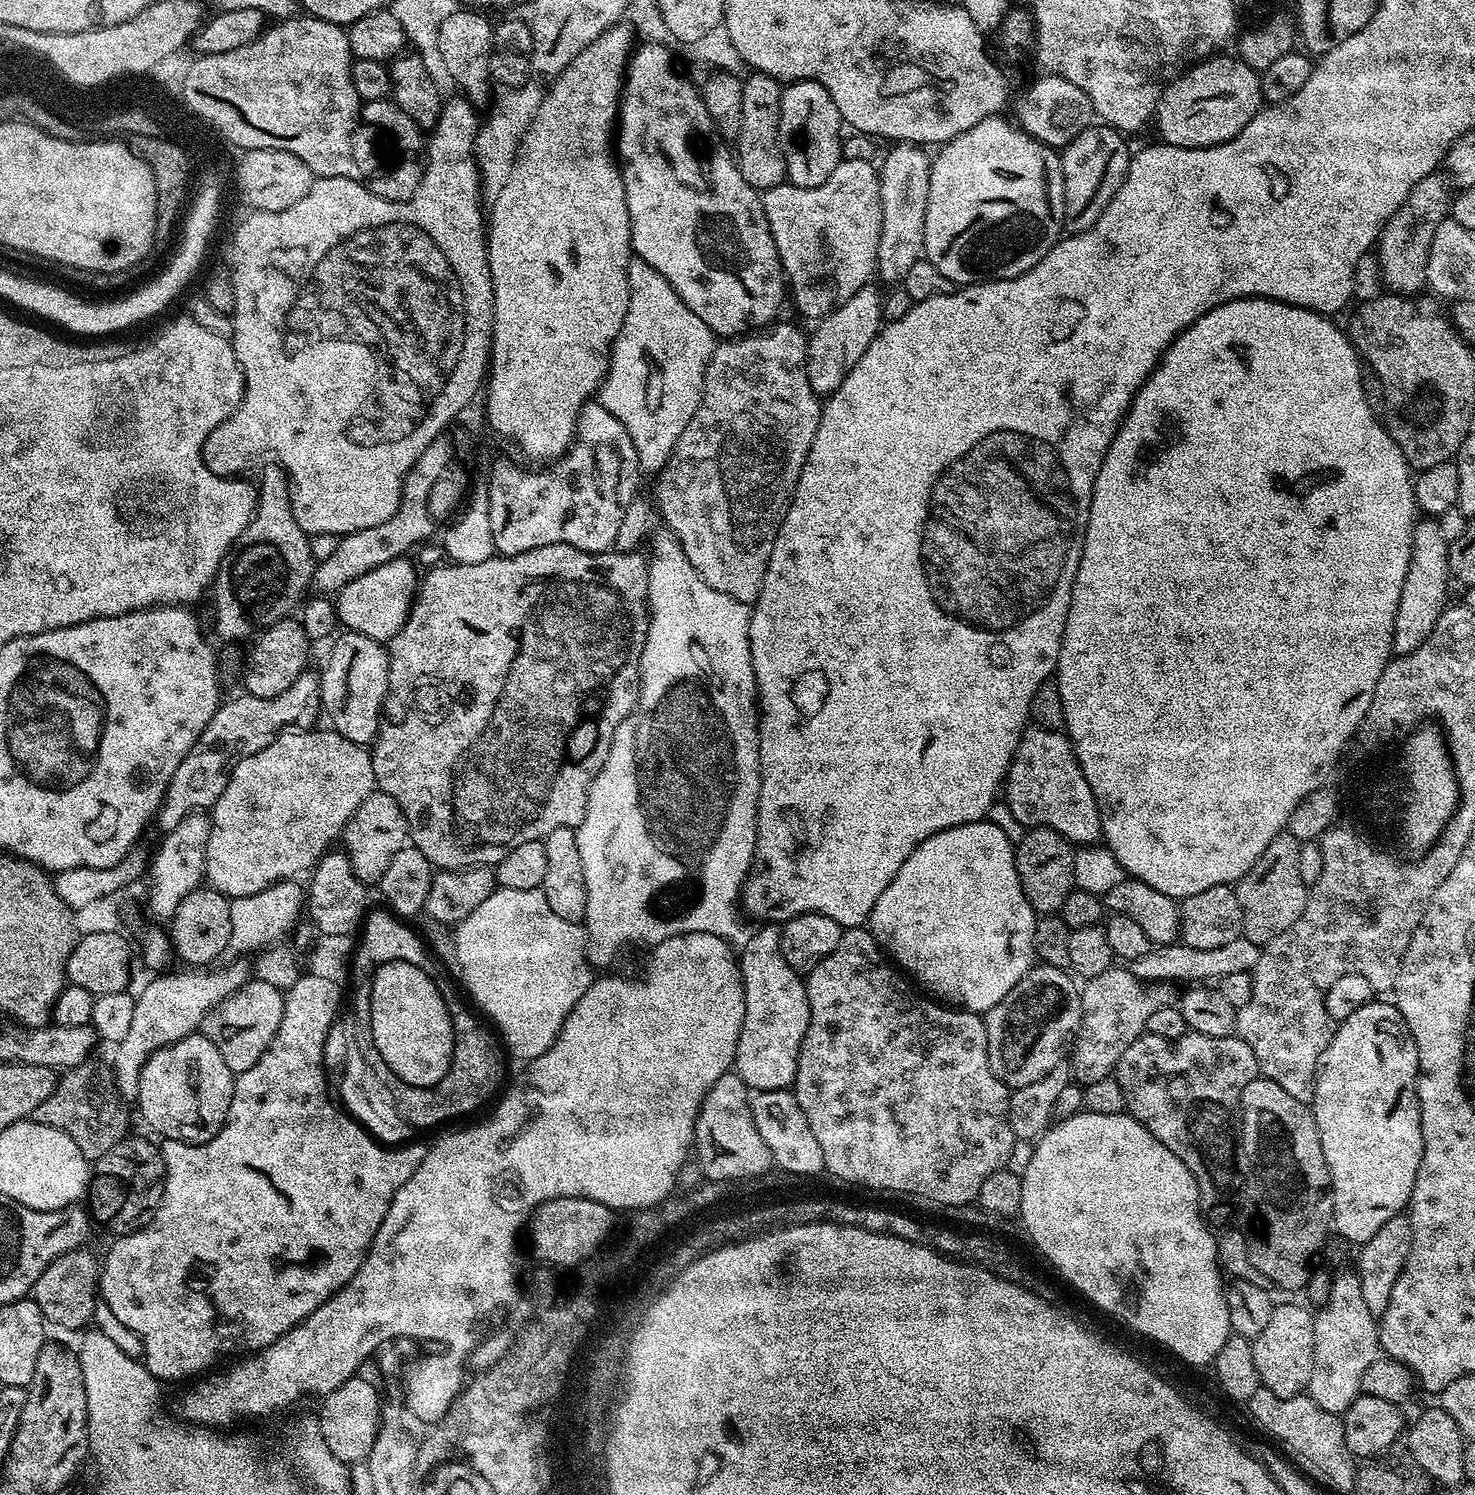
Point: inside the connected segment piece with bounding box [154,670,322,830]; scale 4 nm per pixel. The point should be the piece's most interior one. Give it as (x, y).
(241, 727)

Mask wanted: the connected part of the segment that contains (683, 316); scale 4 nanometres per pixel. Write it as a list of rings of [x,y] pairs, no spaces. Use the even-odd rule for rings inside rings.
[[[629,260],[628,309],[622,330],[610,349],[608,372],[600,385],[598,402],[626,426],[645,473],[658,474],[664,469],[678,438],[682,438],[682,430],[694,418],[713,347],[714,334],[682,302],[670,282],[645,260]]]

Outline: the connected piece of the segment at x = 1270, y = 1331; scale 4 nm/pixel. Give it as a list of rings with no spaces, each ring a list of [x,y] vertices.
[[[1280,1304],[1273,1307],[1266,1330],[1252,1340],[1254,1367],[1266,1390],[1274,1390],[1278,1398],[1299,1396],[1307,1389],[1314,1370],[1314,1316],[1300,1304]]]

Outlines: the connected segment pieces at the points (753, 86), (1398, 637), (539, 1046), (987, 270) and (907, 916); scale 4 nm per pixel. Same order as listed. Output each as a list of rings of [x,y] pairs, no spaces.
[[[752,70],[747,74],[742,80],[742,124],[734,141],[734,159],[736,169],[752,188],[767,190],[786,180],[778,130],[782,84],[764,72]]]
[[[1436,518],[1417,519],[1412,529],[1412,561],[1406,574],[1406,582],[1402,582],[1402,598],[1398,598],[1398,614],[1394,618],[1394,638],[1392,651],[1396,656],[1408,656],[1434,630],[1438,618],[1449,607],[1448,584],[1450,573],[1448,571],[1449,537],[1444,537],[1440,529],[1441,521]]]
[[[497,887],[490,898],[486,898],[486,902],[474,910],[474,914],[455,925],[454,935],[456,968],[464,979],[463,987],[466,992],[468,987],[467,995],[471,1003],[493,1020],[491,1023],[503,1047],[511,1055],[513,1052],[521,1062],[546,1054],[546,1050],[550,1050],[558,1038],[568,1012],[574,1010],[578,998],[586,994],[594,979],[593,965],[588,963],[588,937],[583,923],[571,924],[566,922],[566,918],[558,918],[558,914],[550,910],[550,902],[546,902],[541,889],[510,890]]]
[[[1003,115],[988,116],[978,126],[974,126],[965,132],[959,132],[953,140],[948,141],[939,149],[937,156],[931,157],[930,163],[930,190],[928,191],[928,205],[926,206],[926,222],[924,223],[924,256],[946,278],[950,278],[958,286],[967,286],[969,284],[985,284],[988,280],[1009,280],[1015,276],[1026,274],[1047,254],[1061,239],[1064,232],[1064,179],[1062,178],[1062,166],[1057,149],[1048,147],[1047,144],[1024,131],[1019,123],[1011,119],[1003,120]]]
[[[982,819],[923,840],[902,862],[902,870],[894,874],[890,886],[882,890],[870,917],[870,931],[881,949],[908,971],[925,993],[965,1012],[986,1014],[1033,967],[1037,919],[1018,878],[1014,845],[998,826]]]

